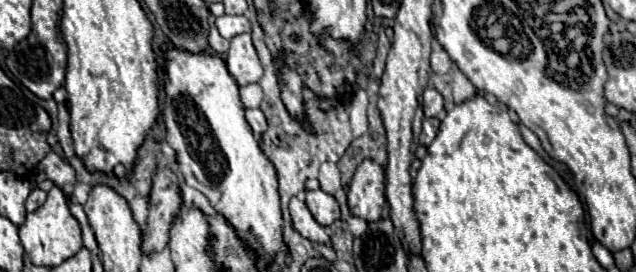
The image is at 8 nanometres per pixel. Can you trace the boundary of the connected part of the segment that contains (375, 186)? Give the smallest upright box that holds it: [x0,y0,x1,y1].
[348,160,386,222]

